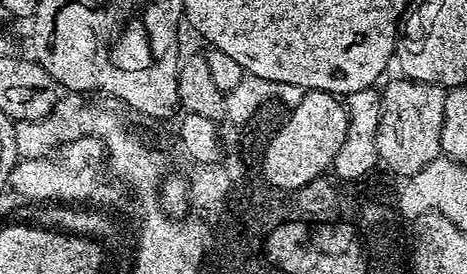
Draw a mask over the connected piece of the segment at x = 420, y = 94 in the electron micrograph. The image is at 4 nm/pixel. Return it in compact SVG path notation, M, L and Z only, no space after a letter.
M399 79L392 81L382 89L380 99L380 122L378 123L378 155L382 165L392 173L397 173L400 179L413 177L422 167L441 156L440 136L442 135L443 111L446 108L446 89L443 85L427 85L422 81Z

